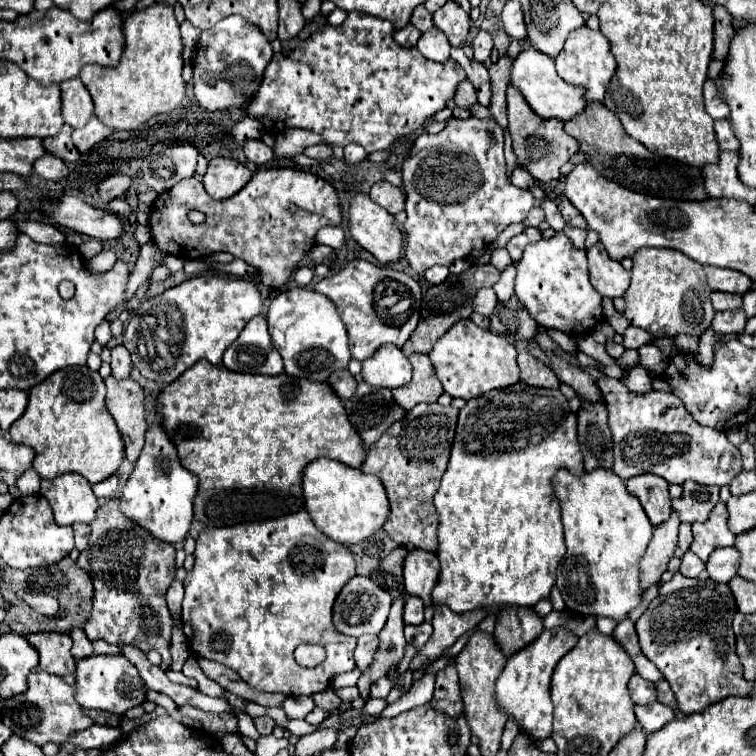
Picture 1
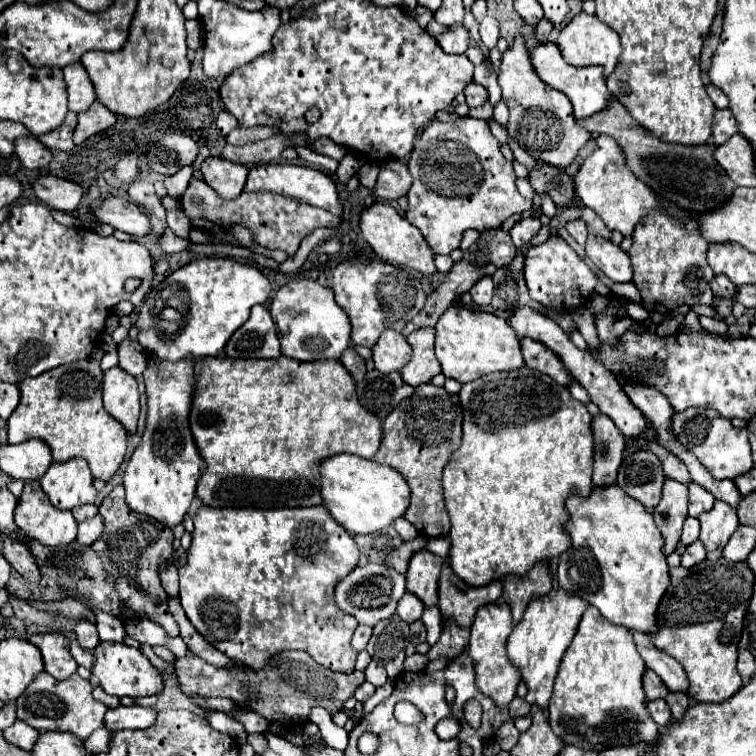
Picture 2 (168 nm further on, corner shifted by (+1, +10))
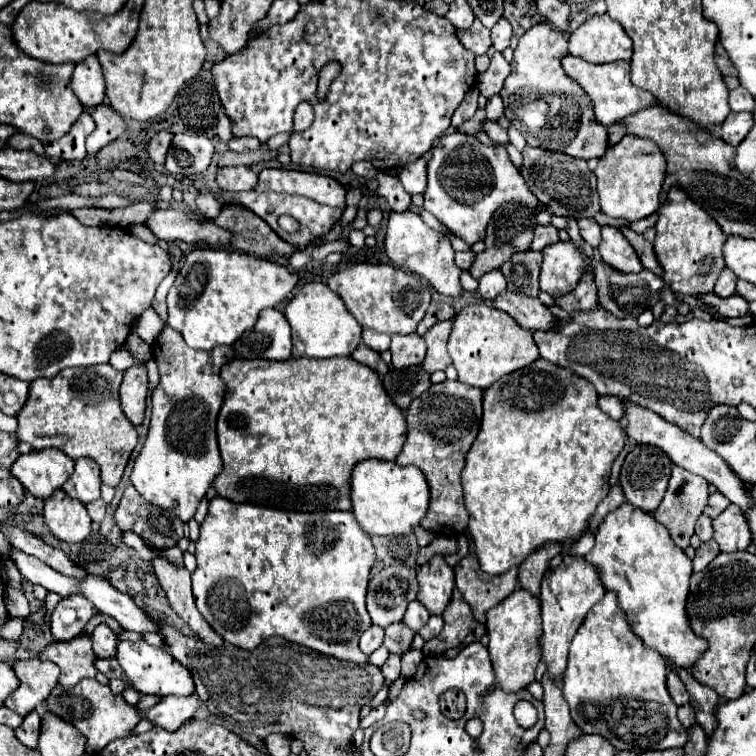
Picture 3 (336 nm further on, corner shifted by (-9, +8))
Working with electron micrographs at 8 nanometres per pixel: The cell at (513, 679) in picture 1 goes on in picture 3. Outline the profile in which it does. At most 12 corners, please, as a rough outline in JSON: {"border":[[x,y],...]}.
{"border":[[564,556],[542,580],[542,662],[564,674],[570,642],[602,600],[598,570]]}

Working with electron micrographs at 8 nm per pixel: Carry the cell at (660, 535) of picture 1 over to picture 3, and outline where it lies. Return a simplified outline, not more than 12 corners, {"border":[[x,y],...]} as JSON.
{"border":[[672,468],[654,512],[686,548],[708,502],[708,480]]}

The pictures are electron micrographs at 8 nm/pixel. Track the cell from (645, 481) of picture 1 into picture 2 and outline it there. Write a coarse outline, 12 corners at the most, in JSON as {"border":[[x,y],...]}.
{"border":[[626,452],[616,482],[654,510],[664,480],[654,452]]}

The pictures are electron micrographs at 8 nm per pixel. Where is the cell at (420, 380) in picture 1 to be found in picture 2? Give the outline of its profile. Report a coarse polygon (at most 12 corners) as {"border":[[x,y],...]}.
{"border":[[434,328],[406,340],[414,356],[400,370],[412,388],[442,372],[434,354]]}

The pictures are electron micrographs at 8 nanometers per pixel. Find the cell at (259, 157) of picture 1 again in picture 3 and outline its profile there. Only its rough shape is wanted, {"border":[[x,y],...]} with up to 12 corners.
{"border":[[232,138],[228,148],[234,152],[258,150],[256,138]]}

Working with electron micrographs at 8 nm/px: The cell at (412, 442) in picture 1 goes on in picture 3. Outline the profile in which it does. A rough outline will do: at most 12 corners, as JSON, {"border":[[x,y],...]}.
{"border":[[444,380],[406,410],[400,466],[430,484],[420,522],[460,536],[460,472],[482,420],[482,390]]}

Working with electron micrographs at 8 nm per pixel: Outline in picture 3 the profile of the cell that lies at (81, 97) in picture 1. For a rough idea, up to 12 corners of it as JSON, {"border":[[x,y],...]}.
{"border":[[94,54],[76,64],[72,90],[86,110],[104,102]]}

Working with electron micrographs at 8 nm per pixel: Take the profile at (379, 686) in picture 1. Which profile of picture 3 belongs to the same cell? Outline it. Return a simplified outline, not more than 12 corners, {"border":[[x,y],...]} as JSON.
{"border":[[390,654],[382,674],[392,682],[400,676],[400,656]]}

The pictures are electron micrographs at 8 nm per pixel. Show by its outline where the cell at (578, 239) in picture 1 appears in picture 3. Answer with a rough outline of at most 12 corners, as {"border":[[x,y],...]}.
{"border":[[578,220],[582,238],[592,248],[600,244],[600,224]]}

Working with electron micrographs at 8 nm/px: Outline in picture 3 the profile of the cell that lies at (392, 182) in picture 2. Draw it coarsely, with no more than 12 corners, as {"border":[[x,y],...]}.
{"border":[[420,158],[400,170],[408,194],[424,194],[428,160]]}

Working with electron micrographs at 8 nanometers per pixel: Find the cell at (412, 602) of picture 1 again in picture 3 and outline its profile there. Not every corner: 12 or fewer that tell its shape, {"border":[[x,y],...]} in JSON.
{"border":[[418,600],[406,608],[402,622],[418,632],[430,618]]}

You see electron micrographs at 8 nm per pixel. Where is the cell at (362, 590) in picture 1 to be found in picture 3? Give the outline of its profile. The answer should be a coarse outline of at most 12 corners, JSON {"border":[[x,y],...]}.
{"border":[[388,566],[368,584],[372,624],[400,622],[416,600],[416,570]]}

